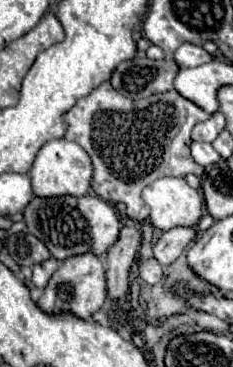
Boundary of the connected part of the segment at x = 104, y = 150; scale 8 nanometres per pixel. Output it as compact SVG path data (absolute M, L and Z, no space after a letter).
M103 81L63 115L67 125L65 139L79 143L93 161L93 191L105 201L123 201L127 205L125 213L133 221L143 221L149 217L149 207L141 199L141 191L151 181L165 175L203 175L205 169L197 165L189 153L192 143L189 135L195 123L205 119L209 119L209 113L179 95L175 89L141 101L127 101L109 81Z

